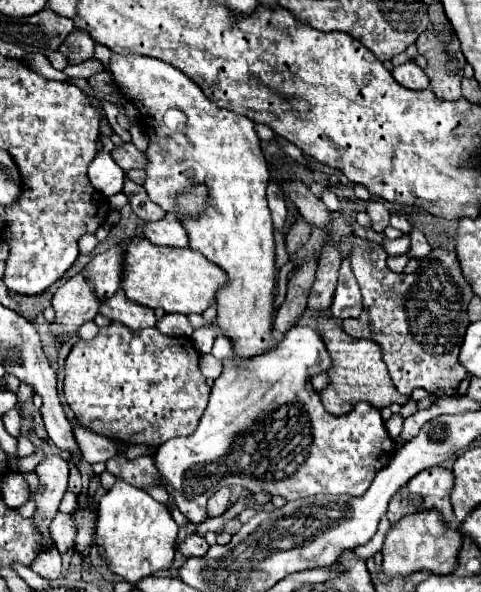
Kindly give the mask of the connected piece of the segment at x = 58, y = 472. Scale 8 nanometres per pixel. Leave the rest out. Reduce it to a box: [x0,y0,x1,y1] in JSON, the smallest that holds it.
[32,454,68,532]

